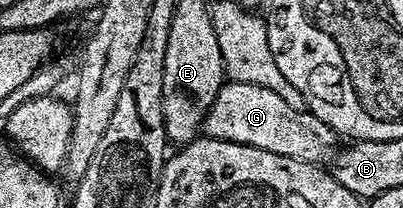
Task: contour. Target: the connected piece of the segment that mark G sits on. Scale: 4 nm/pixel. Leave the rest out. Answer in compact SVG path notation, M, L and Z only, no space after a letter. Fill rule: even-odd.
M224 82L209 113L203 118L201 131L208 139L233 141L313 164L323 161L319 159L326 160L337 147L336 131L325 125L321 117L306 109L288 105L282 97L273 93L273 89L248 83Z

